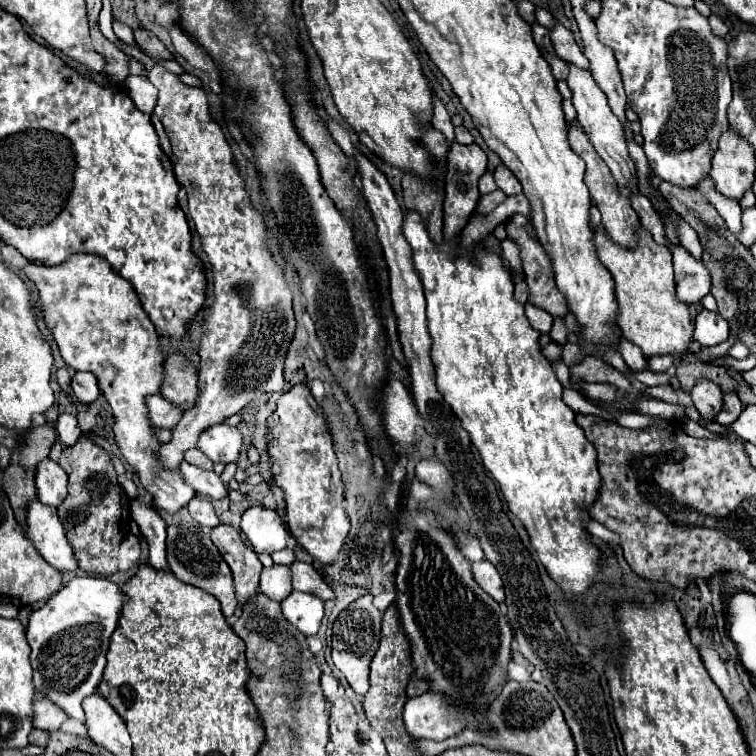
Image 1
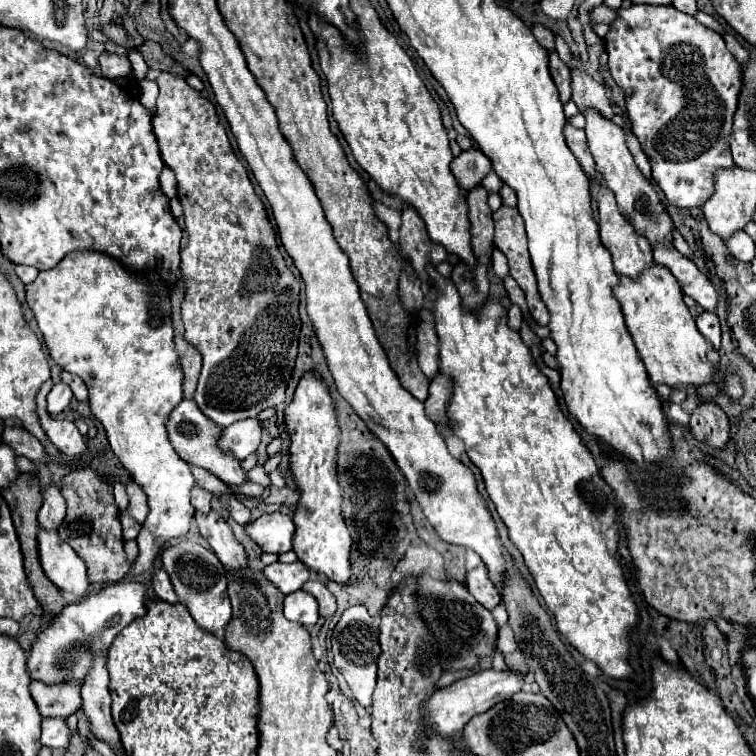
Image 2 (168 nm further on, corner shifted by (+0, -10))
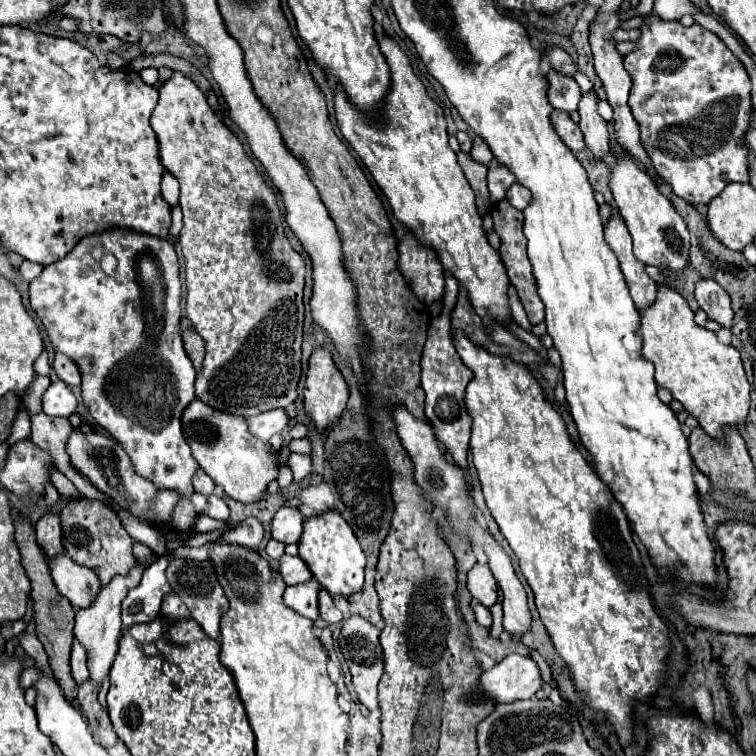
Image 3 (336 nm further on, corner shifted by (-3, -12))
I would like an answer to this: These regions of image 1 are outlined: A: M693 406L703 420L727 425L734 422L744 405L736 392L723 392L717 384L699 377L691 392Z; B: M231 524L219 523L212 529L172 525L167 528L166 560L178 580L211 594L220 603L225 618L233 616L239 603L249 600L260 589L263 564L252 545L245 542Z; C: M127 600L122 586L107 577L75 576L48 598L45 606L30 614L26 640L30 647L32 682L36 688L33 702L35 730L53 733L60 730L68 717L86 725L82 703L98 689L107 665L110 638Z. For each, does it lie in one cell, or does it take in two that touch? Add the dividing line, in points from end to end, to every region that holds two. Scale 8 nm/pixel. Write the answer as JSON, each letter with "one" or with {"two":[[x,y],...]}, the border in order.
{"A":{"two":[[723,392],[722,406],[714,420]]},"B":{"two":[[210,529],[210,540],[230,570],[235,594],[239,602]]},"C":{"two":[[36,690],[42,691],[68,716]]}}

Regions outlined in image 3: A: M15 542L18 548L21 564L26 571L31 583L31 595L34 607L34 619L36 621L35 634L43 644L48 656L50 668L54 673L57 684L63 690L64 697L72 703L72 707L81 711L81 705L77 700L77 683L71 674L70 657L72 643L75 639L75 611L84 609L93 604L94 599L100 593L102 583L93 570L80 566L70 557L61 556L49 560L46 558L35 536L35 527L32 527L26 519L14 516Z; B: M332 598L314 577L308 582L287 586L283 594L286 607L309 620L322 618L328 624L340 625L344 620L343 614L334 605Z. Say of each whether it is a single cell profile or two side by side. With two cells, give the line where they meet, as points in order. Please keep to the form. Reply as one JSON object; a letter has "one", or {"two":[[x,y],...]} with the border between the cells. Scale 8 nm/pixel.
{"A":{"two":[[49,560],[48,567],[55,587],[75,610]]},"B":{"two":[[321,588],[318,592],[319,617]]}}

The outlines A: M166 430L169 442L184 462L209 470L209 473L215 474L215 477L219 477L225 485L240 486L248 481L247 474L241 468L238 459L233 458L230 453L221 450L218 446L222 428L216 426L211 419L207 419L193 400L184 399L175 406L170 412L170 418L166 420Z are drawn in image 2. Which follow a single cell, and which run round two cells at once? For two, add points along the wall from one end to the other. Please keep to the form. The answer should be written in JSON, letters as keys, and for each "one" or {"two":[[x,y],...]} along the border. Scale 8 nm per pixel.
{"A":"one"}

